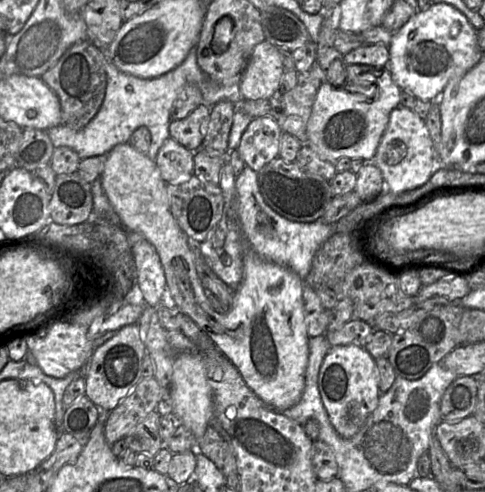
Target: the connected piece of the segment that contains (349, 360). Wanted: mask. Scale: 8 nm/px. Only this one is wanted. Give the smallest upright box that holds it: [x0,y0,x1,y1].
[318,346,380,438]

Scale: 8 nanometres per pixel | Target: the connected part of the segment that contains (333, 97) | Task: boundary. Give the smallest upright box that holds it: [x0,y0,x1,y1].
[307,64,402,161]

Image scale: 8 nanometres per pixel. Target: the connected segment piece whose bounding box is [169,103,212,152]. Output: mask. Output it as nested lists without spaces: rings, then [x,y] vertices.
[[[200,104],[187,117],[171,120],[170,137],[184,147],[197,151],[201,148],[206,133],[212,105]]]

